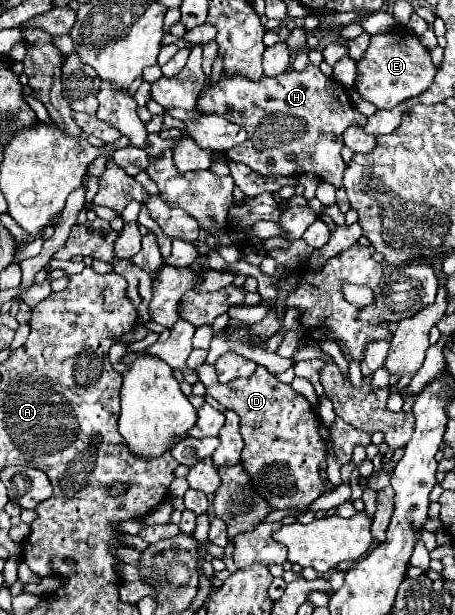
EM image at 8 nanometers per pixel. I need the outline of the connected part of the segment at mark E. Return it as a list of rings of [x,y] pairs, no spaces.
[[[387,31],[371,35],[367,53],[357,61],[355,89],[361,99],[373,103],[377,109],[393,109],[397,103],[421,95],[435,77],[435,65],[429,51],[421,45],[419,37],[407,31]]]

